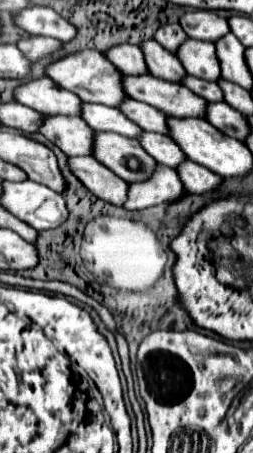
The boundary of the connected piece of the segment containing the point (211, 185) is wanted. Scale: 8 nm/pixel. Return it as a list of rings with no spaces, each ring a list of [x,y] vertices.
[[[189,161],[189,165],[183,165],[175,169],[177,175],[181,175],[181,183],[185,187],[187,193],[197,193],[197,195],[203,195],[203,193],[209,193],[213,191],[219,183],[221,183],[221,177],[215,175],[213,171]]]

